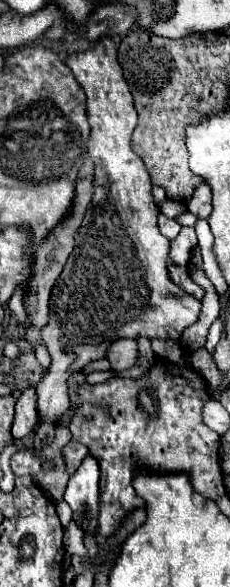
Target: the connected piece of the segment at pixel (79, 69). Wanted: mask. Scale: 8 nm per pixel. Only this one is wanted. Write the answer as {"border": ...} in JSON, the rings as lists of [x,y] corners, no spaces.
{"border":[[[101,36],[99,42],[91,50],[69,56],[67,66],[71,68],[75,80],[83,86],[85,96],[87,96],[87,118],[91,124],[87,152],[95,164],[95,176],[93,176],[91,206],[87,208],[83,224],[79,228],[77,246],[71,252],[59,280],[53,286],[51,300],[49,300],[49,324],[41,330],[43,342],[53,362],[51,362],[49,372],[37,382],[37,396],[39,396],[37,406],[39,406],[39,416],[41,416],[41,424],[37,426],[35,440],[33,440],[33,446],[37,450],[51,444],[51,440],[55,438],[57,426],[65,424],[67,416],[73,410],[67,378],[77,368],[83,368],[91,364],[93,360],[105,358],[111,342],[119,338],[137,338],[137,336],[145,336],[149,340],[169,338],[171,332],[181,334],[185,328],[195,324],[201,314],[201,300],[191,298],[187,292],[175,286],[175,282],[167,274],[169,240],[157,228],[159,208],[155,206],[153,196],[151,196],[149,172],[143,160],[131,150],[131,136],[137,126],[137,112],[133,106],[129,86],[117,62],[115,42],[109,36]]]}

